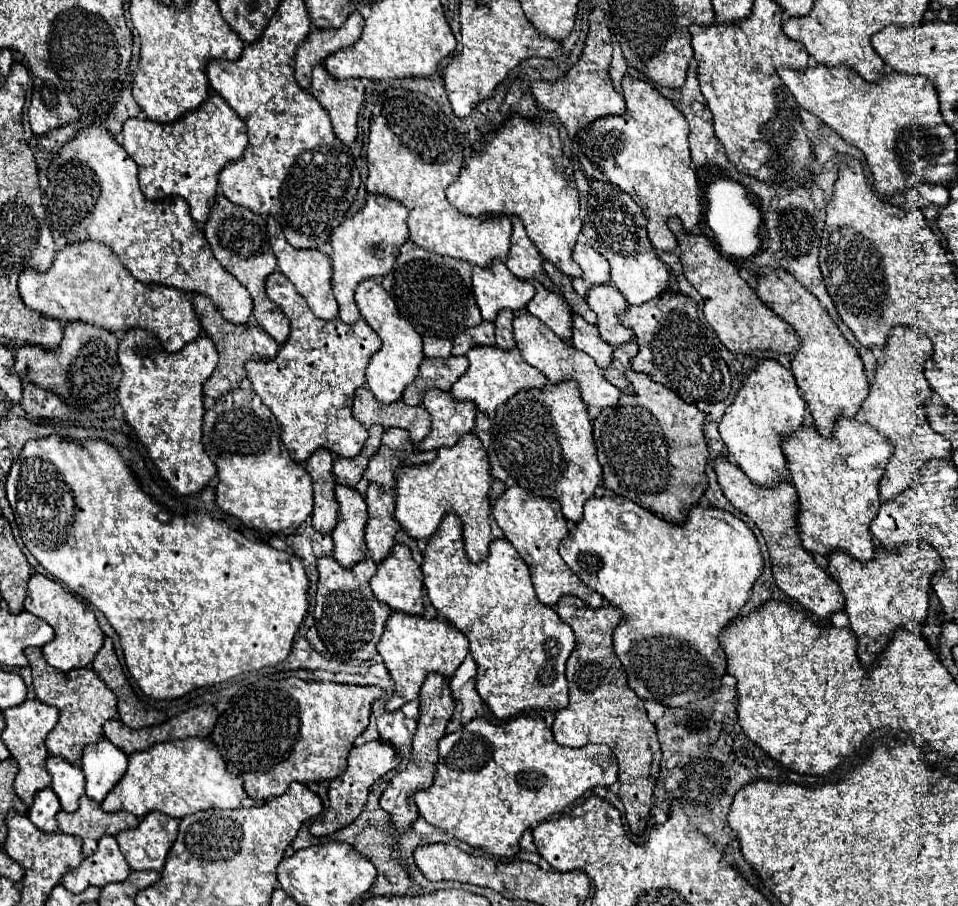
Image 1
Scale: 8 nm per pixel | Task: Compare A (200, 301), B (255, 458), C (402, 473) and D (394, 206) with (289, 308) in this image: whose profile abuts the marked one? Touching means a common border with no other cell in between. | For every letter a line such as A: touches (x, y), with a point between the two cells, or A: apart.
A: touches (259, 360)
B: touches (278, 426)
C: apart
D: touches (347, 322)

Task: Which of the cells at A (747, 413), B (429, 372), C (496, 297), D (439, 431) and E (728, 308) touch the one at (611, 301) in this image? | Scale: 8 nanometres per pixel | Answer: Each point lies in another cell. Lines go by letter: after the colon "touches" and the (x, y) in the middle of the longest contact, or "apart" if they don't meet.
A: apart
B: apart
C: apart
D: apart
E: apart

